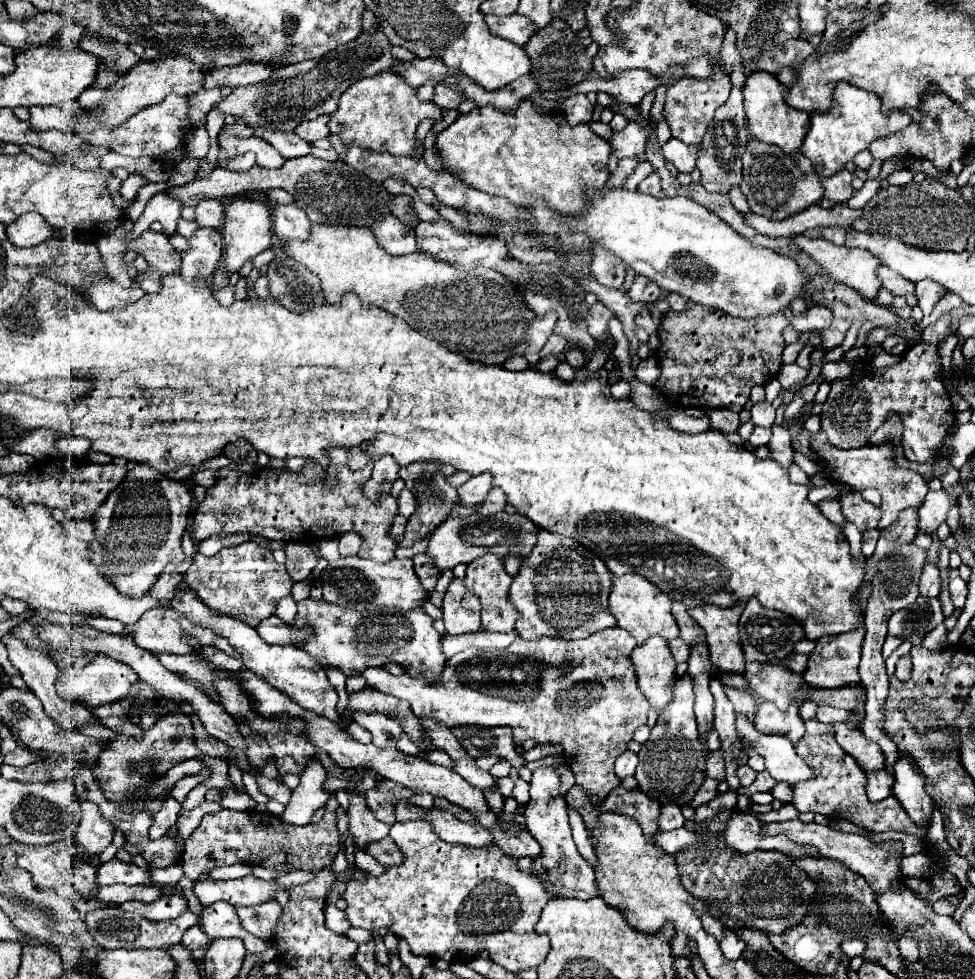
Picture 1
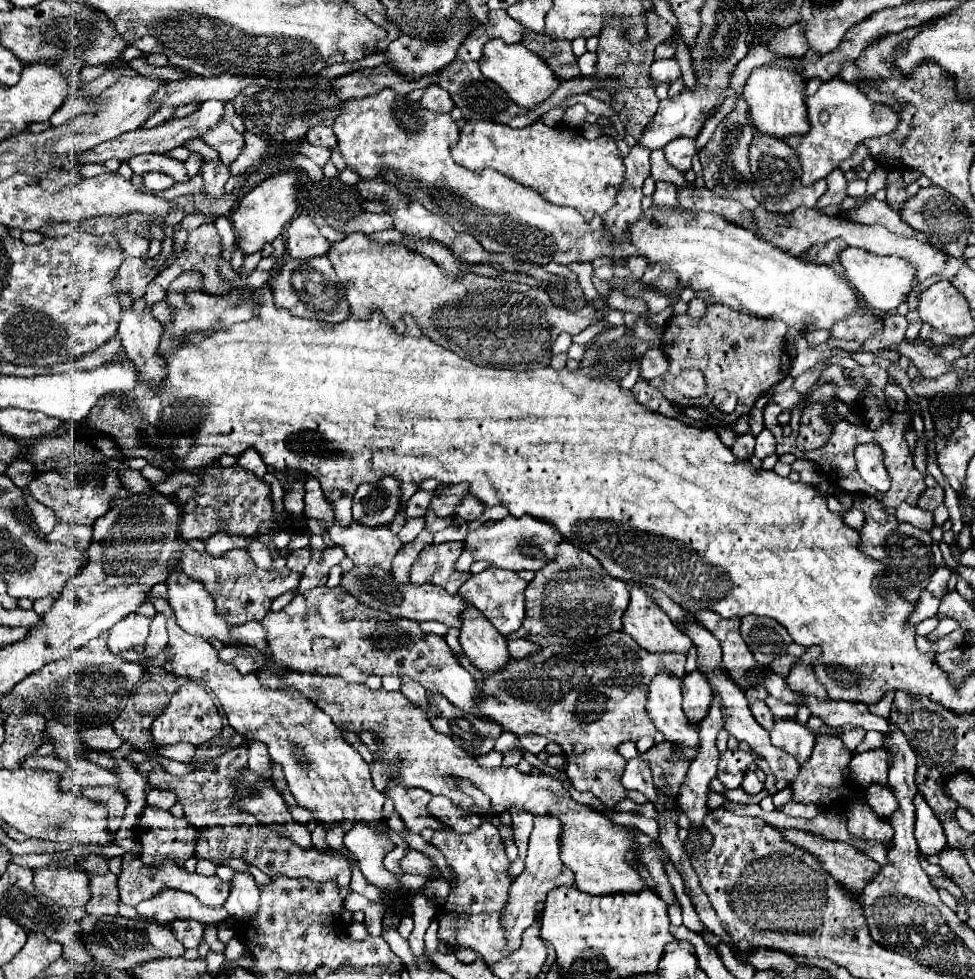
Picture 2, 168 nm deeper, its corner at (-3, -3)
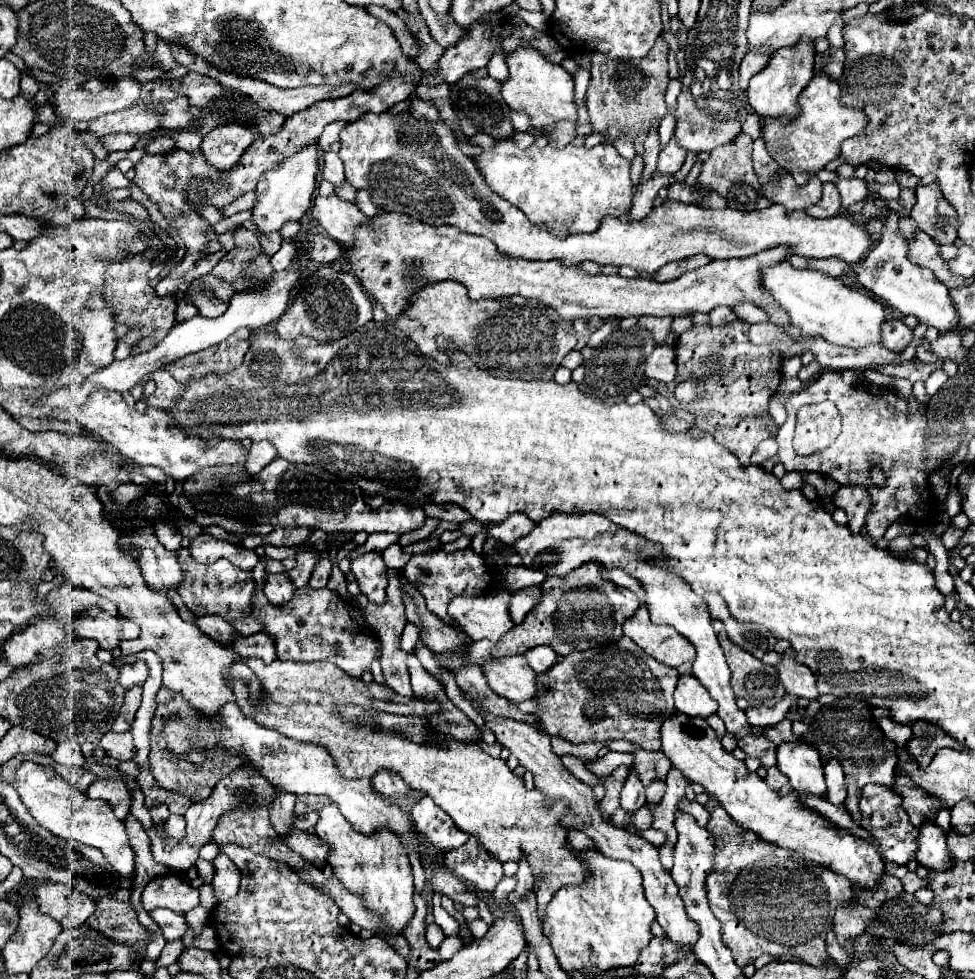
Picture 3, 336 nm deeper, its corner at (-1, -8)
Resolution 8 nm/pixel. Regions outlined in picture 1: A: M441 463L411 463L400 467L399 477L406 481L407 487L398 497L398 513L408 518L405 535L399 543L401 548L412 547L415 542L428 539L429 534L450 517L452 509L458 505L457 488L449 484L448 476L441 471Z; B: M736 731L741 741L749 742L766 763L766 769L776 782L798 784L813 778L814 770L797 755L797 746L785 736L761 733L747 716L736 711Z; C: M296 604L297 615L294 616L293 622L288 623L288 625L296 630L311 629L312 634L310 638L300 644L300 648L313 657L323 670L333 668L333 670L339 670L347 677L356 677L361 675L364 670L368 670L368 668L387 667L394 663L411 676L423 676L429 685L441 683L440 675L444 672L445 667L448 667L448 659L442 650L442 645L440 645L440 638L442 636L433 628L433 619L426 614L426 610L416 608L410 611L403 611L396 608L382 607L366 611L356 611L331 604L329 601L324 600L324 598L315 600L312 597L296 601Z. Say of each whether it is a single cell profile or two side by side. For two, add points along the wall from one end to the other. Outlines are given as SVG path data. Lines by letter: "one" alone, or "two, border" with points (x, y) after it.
A: two, border (407, 486), (415, 499), (415, 511), (407, 517)
B: one
C: one

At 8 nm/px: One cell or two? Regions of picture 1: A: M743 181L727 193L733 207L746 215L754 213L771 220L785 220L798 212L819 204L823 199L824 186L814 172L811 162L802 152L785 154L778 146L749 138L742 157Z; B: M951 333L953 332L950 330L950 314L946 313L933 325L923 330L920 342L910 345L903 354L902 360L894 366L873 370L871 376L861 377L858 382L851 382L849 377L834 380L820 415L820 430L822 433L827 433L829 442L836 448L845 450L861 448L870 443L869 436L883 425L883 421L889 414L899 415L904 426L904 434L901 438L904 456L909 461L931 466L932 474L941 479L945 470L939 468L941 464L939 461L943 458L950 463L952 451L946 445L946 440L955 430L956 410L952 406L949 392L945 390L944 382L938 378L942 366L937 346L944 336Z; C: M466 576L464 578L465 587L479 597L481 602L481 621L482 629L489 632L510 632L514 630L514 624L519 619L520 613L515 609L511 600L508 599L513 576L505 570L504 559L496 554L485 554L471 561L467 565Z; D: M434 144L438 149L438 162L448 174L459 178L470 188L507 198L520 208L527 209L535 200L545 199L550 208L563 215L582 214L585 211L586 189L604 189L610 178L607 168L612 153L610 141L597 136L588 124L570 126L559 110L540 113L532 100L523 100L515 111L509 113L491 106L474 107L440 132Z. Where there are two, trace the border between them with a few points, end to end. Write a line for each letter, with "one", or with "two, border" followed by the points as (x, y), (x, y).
A: two, border (740, 186), (739, 190), (746, 197), (747, 204), (752, 212)
B: one
C: one
D: one

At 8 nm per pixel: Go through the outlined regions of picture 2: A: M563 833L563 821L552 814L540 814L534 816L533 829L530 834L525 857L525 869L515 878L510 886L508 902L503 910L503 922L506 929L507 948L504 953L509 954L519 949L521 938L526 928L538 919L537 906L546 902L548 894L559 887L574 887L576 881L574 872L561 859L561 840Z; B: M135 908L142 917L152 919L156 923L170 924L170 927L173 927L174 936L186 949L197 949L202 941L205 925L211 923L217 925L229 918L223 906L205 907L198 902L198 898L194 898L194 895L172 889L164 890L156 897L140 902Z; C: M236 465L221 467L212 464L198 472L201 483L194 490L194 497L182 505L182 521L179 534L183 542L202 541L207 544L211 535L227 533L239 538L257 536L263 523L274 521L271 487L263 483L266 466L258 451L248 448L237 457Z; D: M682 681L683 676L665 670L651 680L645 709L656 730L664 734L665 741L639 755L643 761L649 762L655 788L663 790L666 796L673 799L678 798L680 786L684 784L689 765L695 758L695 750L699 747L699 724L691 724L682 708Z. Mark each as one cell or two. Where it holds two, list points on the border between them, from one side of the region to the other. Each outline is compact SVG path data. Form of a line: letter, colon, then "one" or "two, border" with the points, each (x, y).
A: one
B: two, border (169, 923), (180, 918), (191, 918), (198, 920), (204, 925)
C: two, border (236, 465), (250, 470), (261, 480)
D: two, border (665, 740), (667, 739), (676, 744), (691, 761)

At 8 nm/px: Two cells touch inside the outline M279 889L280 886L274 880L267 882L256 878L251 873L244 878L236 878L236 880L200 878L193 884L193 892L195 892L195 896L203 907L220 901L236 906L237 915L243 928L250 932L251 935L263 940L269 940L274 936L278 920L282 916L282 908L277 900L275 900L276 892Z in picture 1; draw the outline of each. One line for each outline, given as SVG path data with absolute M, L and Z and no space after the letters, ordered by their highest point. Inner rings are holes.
M251 875L229 880L198 879L193 892L205 906L214 902L228 902L236 907L255 907L276 898L280 886L274 880L267 882Z
M275 899L255 907L236 907L237 915L243 928L251 935L269 940L274 936L282 908Z

